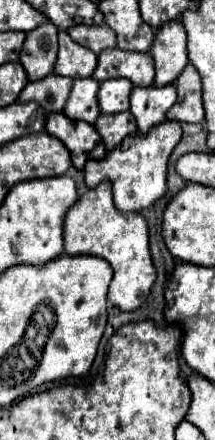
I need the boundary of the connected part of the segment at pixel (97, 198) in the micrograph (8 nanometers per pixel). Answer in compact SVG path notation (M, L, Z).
M105 180L97 188L87 190L65 216L65 254L67 256L99 256L113 268L113 282L107 298L121 312L135 312L145 304L155 282L155 266L149 252L147 222L137 212L115 212L111 184Z

